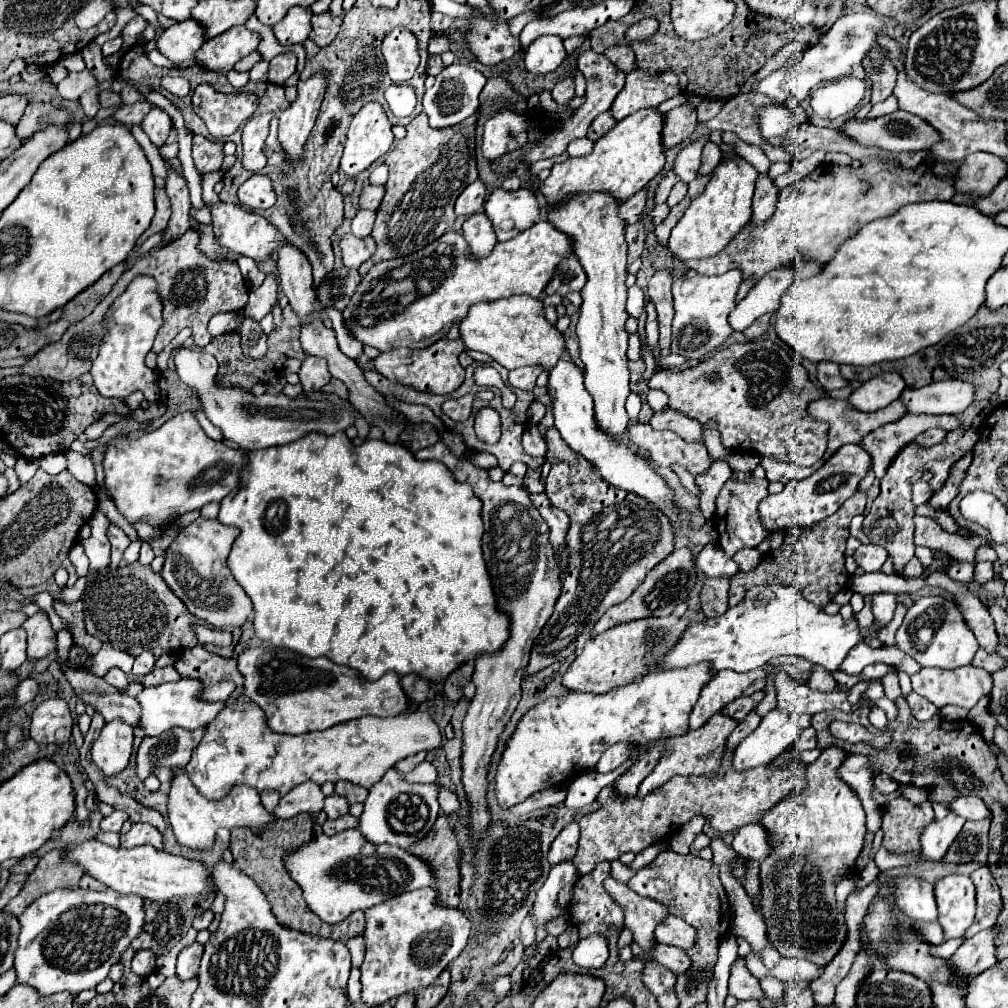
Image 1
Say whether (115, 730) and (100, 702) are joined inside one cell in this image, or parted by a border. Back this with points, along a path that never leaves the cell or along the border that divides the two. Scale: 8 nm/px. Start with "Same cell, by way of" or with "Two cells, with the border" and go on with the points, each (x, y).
Two cells, with the border (107, 722), (113, 721), (114, 719), (121, 719), (123, 722), (126, 722), (128, 725), (130, 725), (130, 727), (133, 728)

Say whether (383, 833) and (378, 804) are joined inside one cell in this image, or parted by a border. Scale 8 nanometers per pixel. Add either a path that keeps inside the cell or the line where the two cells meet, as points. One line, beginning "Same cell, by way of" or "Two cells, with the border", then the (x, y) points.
Same cell, by way of (376, 819)

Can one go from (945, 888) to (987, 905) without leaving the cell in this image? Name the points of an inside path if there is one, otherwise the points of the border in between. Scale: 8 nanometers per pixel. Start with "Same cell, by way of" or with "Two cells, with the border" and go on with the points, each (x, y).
Two cells, with the border (964, 936), (964, 933), (970, 928), (970, 925), (972, 925), (972, 923), (974, 922), (977, 909), (976, 888), (974, 883), (972, 883), (970, 876)

